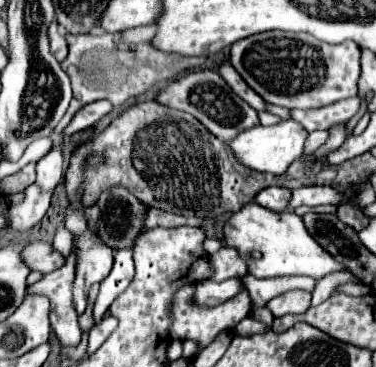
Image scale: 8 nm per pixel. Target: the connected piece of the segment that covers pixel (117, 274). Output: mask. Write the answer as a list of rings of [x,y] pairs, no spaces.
[[[127,249],[127,251],[115,251],[113,269],[111,269],[111,273],[103,279],[101,291],[99,291],[95,309],[93,309],[95,323],[101,323],[103,315],[105,315],[107,309],[111,307],[111,303],[129,287],[133,275],[135,275],[135,269],[133,269],[131,251],[129,251],[129,249]]]

